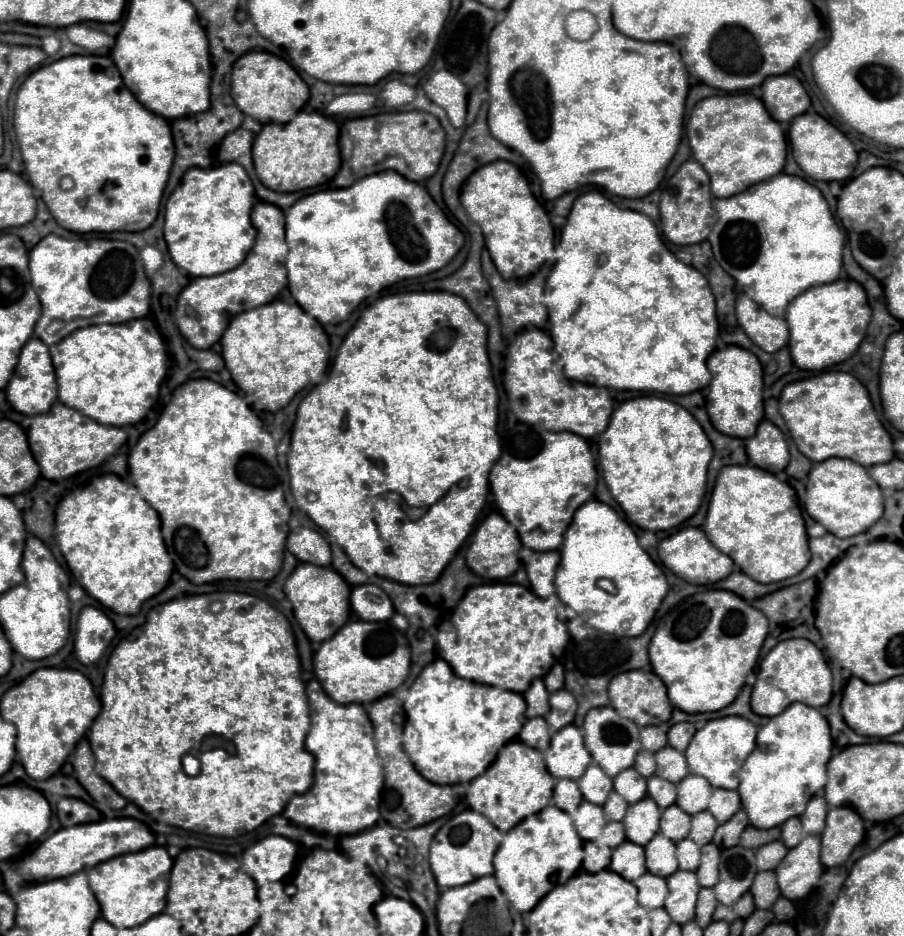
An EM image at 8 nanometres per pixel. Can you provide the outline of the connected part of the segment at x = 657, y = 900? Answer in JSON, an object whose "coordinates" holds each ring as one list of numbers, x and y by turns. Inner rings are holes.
{"coordinates":[[646,872,638,880,634,880,634,884,638,888,638,902,646,910,654,910,654,908,664,906,664,900,666,900,666,894,668,894,666,878]]}

